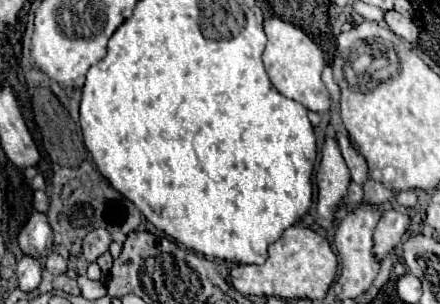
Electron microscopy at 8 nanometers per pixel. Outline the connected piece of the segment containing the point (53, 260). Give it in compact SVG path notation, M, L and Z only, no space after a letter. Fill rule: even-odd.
M49 253L47 259L45 259L45 267L47 267L47 271L51 271L53 275L65 273L65 269L67 269L67 259L61 257L59 253Z

